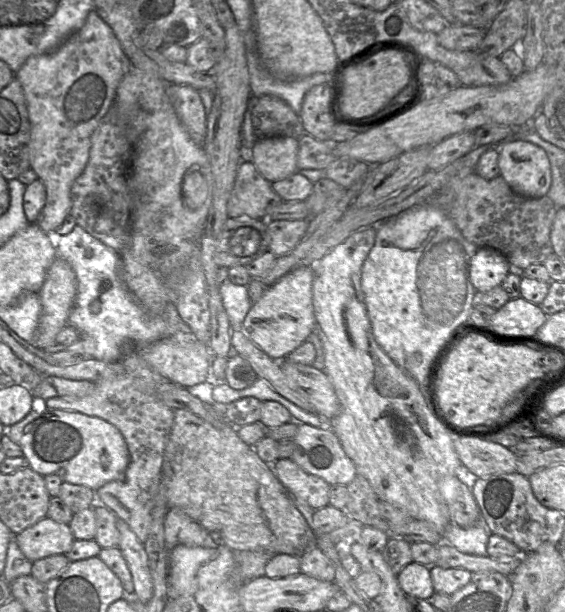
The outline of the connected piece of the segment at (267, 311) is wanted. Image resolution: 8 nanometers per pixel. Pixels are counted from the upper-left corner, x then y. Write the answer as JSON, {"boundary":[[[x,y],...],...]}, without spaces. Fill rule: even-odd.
{"boundary":[[[300,265],[267,287],[262,297],[248,311],[242,331],[271,358],[283,360],[315,331],[313,280],[312,266]]]}

